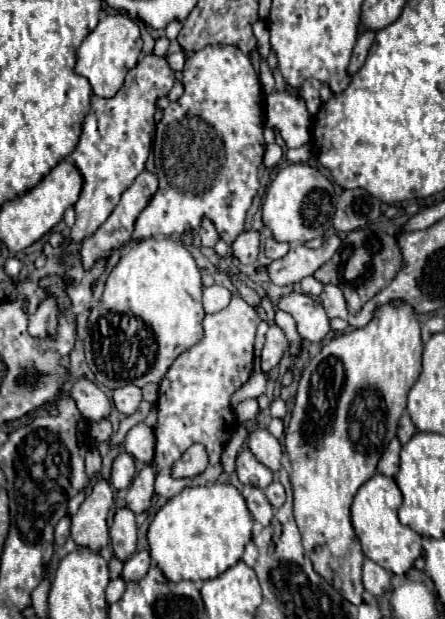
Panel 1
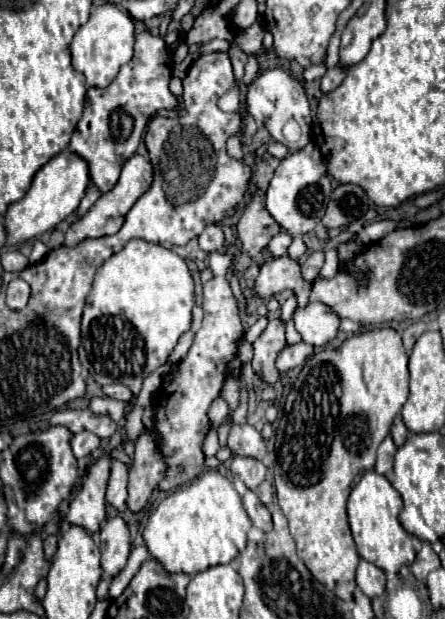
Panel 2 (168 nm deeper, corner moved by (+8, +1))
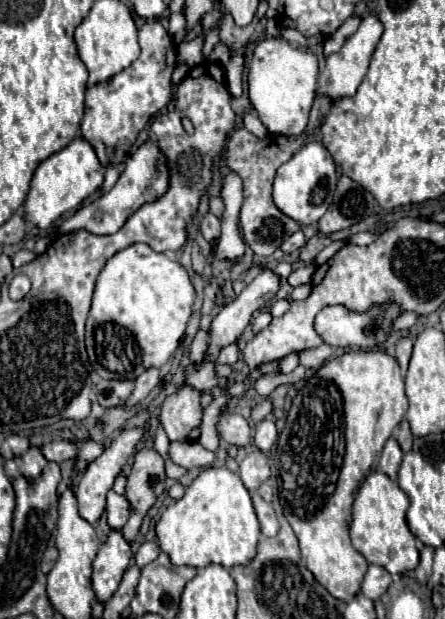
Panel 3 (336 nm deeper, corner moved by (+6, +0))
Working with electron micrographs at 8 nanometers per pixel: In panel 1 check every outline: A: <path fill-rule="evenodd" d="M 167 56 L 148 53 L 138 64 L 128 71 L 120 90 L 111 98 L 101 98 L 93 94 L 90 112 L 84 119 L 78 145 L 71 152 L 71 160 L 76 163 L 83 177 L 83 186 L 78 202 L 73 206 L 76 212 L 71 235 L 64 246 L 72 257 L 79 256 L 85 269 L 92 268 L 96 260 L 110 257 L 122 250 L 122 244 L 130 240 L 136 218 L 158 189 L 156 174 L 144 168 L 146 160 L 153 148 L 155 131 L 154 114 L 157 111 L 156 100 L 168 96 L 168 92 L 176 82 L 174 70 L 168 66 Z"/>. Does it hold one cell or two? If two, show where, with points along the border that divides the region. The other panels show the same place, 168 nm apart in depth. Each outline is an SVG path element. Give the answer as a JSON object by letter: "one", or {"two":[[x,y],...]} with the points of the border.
{"A":{"two":[[144,168],[124,190],[105,220],[81,242],[78,248],[78,255]]}}

